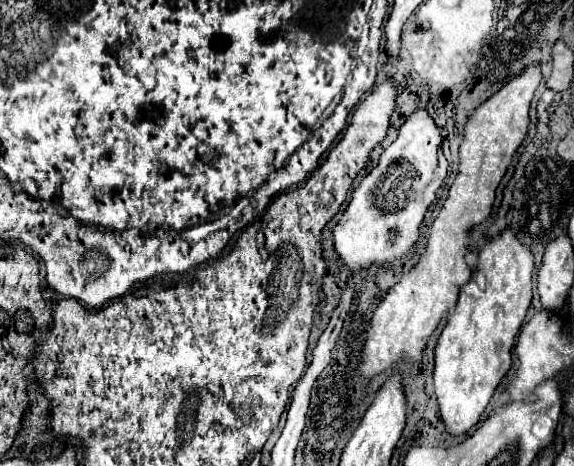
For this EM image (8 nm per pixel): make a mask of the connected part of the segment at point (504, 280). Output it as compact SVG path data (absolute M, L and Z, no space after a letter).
M506 230L486 242L470 282L460 288L456 310L434 350L434 392L446 432L454 438L470 434L498 384L512 368L512 348L532 302L532 270L534 258L530 250Z

